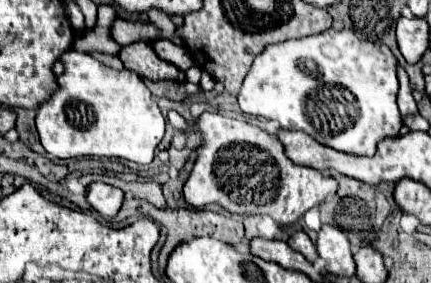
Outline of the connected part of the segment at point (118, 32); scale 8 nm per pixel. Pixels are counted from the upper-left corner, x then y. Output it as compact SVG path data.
M140 19L128 21L128 25L120 25L120 21L114 21L112 25L112 37L120 41L120 45L130 45L138 39L156 39L160 35L160 29L154 23L142 23Z

